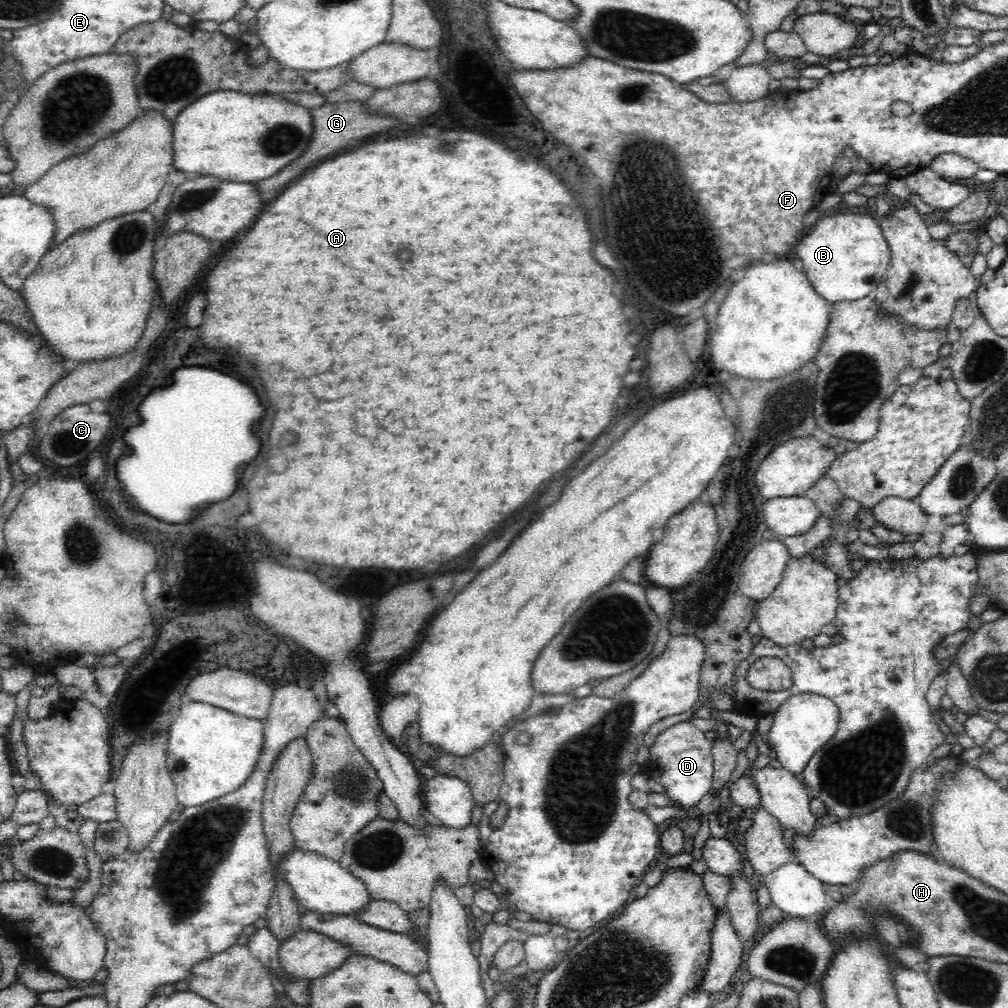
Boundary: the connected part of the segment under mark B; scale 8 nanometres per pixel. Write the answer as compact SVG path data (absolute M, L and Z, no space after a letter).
M836 214L836 216L819 218L811 226L811 231L796 243L791 255L797 255L802 261L802 271L812 288L831 305L838 302L854 302L868 296L882 282L891 260L889 246L879 223L871 217L860 214Z

